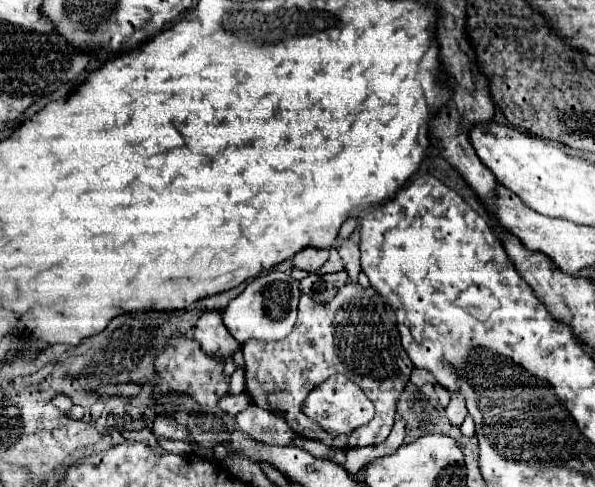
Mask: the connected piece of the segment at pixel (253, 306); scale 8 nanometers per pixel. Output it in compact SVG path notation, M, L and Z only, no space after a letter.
M278 272L278 278L274 276L260 276L254 278L246 290L236 296L228 308L222 312L224 326L228 332L244 344L250 338L256 340L282 340L288 336L288 332L294 328L296 322L296 306L298 306L300 290L298 290L298 280L294 280L290 274L286 278L286 272Z

